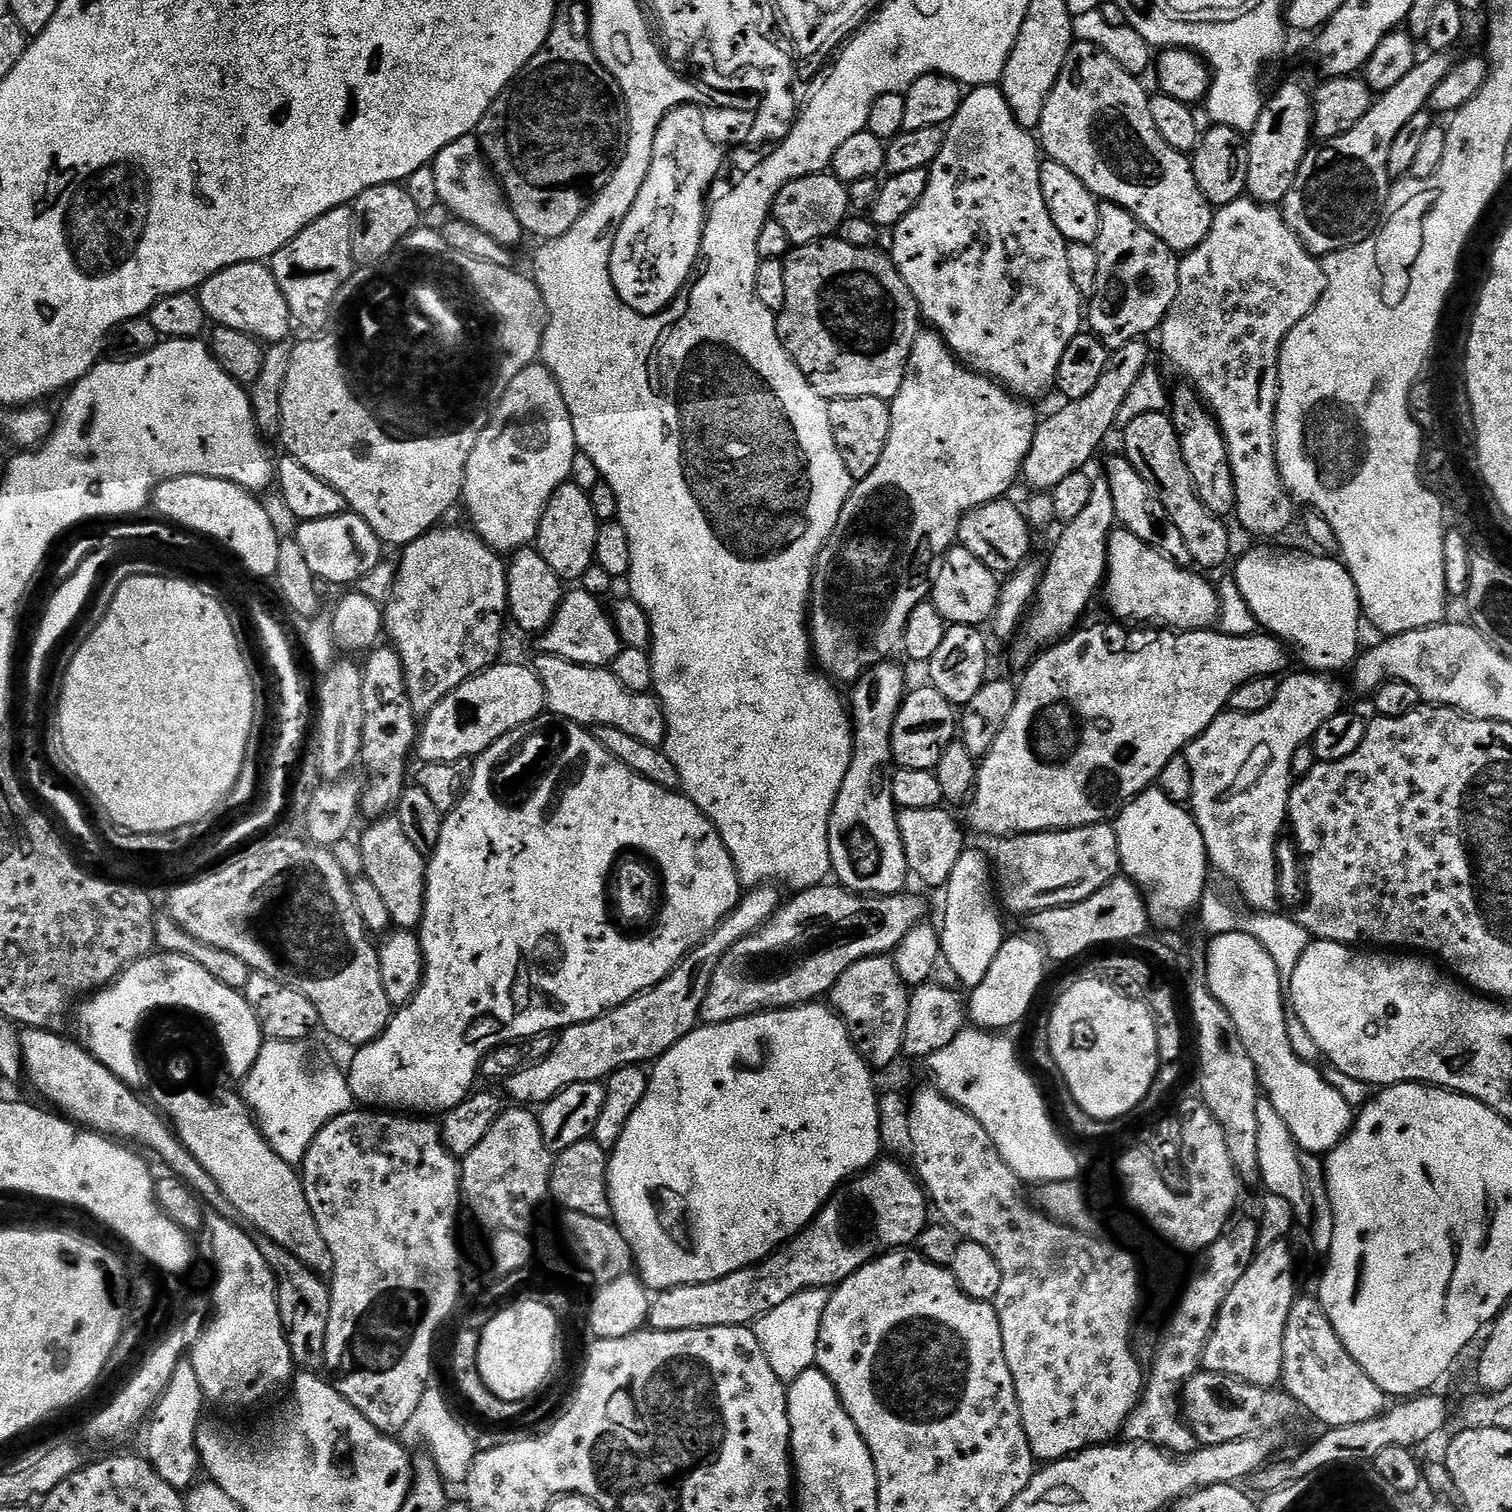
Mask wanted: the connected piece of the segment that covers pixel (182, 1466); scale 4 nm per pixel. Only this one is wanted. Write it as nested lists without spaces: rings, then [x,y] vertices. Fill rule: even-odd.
[[[191,1359],[178,1361],[168,1389],[162,1393],[150,1413],[146,1459],[163,1480],[181,1490],[191,1489],[197,1483],[196,1475],[201,1475],[202,1472],[200,1451],[196,1448],[196,1432],[202,1423],[200,1415],[203,1414],[204,1407],[204,1391],[202,1386],[198,1386],[198,1374],[194,1374]]]

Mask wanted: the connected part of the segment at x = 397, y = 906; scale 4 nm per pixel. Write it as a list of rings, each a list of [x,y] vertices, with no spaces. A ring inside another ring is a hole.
[[[394,814],[384,816],[381,820],[369,823],[364,837],[358,843],[364,863],[363,879],[374,882],[378,894],[390,910],[393,925],[400,930],[419,929],[420,919],[424,913],[424,891],[428,877],[428,865],[425,853],[416,849],[414,842],[406,838],[402,822]]]

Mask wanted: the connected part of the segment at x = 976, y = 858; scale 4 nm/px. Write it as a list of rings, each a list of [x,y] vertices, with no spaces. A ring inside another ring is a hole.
[[[972,846],[965,847],[958,866],[954,866],[952,877],[948,879],[947,892],[944,924],[940,928],[942,960],[945,965],[952,964],[953,974],[965,984],[965,989],[971,990],[986,978],[986,970],[990,970],[994,958],[998,958],[998,950],[1006,939],[998,896],[994,891],[994,864],[989,853],[987,856]]]

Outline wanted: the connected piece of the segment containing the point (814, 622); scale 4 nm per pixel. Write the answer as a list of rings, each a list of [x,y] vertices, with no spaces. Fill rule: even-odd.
[[[922,330],[916,335],[912,353],[906,366],[906,374],[898,394],[890,402],[892,417],[890,418],[890,438],[886,442],[886,450],[882,454],[882,462],[870,470],[866,478],[855,481],[850,498],[846,506],[842,506],[842,514],[838,518],[838,526],[824,543],[824,549],[818,554],[816,568],[812,571],[812,595],[810,597],[810,639],[812,654],[819,671],[833,681],[848,680],[854,682],[868,668],[876,664],[885,663],[892,651],[899,649],[904,643],[906,622],[910,620],[910,613],[914,606],[918,606],[930,596],[930,576],[924,571],[931,569],[932,556],[943,557],[949,548],[957,543],[960,535],[960,523],[968,512],[989,504],[991,500],[999,500],[1009,495],[1012,483],[1018,480],[1024,467],[1026,454],[1030,454],[1030,446],[1034,442],[1034,434],[1038,423],[1038,415],[1031,408],[1031,403],[1021,402],[1013,396],[1007,388],[996,383],[995,380],[965,366],[957,360],[935,330]]]

